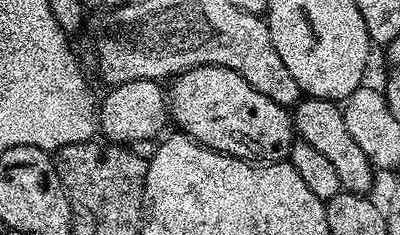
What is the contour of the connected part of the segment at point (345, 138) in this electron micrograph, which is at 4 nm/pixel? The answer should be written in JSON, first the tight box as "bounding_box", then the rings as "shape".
{"bounding_box":[292,97,375,195],"shape":[[[305,97],[292,108],[293,131],[296,138],[302,143],[313,146],[317,152],[327,157],[327,162],[335,169],[342,188],[354,191],[357,195],[365,195],[373,187],[375,168],[371,161],[367,161],[367,153],[355,145],[351,133],[347,133],[345,112],[334,100],[314,99]]]}

